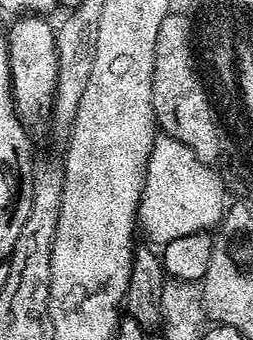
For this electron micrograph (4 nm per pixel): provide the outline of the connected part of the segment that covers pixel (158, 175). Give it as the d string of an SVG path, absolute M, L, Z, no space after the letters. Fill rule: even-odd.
M171 135L155 138L146 166L146 184L138 203L137 222L141 234L143 231L152 242L165 245L178 237L213 228L221 223L228 206L226 193L228 187L223 176L211 164L201 163L188 145L176 141Z

